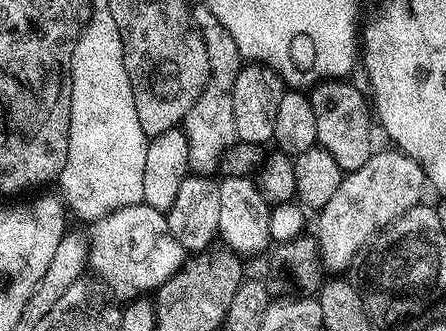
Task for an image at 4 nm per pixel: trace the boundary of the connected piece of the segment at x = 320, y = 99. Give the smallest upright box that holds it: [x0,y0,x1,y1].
[309,78,373,174]

